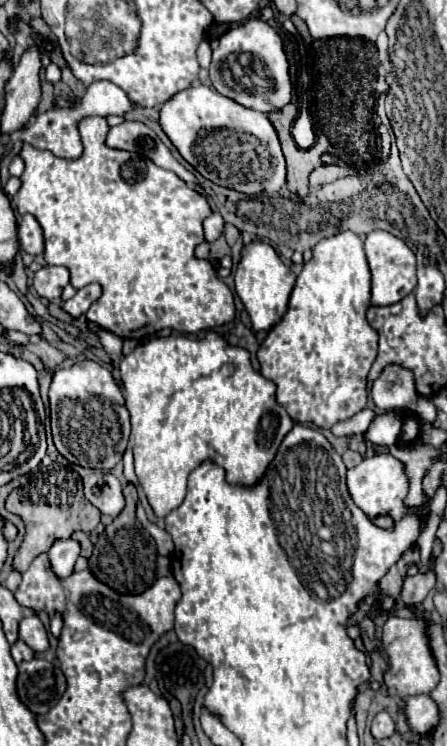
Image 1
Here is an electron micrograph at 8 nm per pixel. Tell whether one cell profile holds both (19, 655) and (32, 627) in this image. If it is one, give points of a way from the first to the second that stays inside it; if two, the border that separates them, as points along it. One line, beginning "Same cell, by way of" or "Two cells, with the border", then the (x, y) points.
Two cells, with the border (19, 640), (24, 641), (24, 643), (26, 643), (28, 647), (31, 647), (35, 652)

